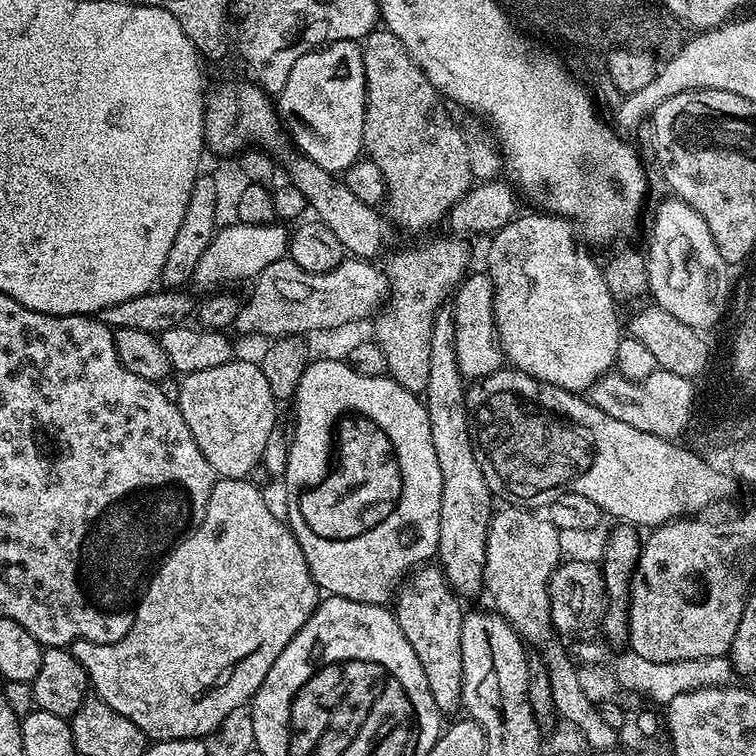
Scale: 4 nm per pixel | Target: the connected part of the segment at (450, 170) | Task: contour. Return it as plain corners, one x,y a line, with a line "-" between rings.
377,26
372,32
365,36
360,49
362,54
362,62
364,63
364,73
366,74
366,90
368,91
368,101
366,102
366,114
364,115
364,147
367,159
372,160
378,166
378,170
382,170
382,178
384,179
384,190
386,193
386,216
393,225
396,224
400,228
409,228
412,232
424,232
427,228
432,228
436,223
443,221
448,213
452,211
453,206
468,193
468,189
473,187
472,170
474,170
474,160
464,160
464,144
460,144
460,136
456,136
456,132
452,132
452,128
448,128
448,120
444,120
444,100
440,91
433,86
430,78
426,78
426,74
418,66
418,62
414,62
414,58
410,54
410,50
406,50
406,46
402,46
402,42
388,28

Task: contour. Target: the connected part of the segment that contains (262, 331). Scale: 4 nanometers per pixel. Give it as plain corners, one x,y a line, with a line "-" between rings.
289,258
270,262
255,277
252,297
243,301
235,331
277,338
369,318
385,303
389,293
387,275
372,264
375,263
364,258
348,258
329,272
308,273

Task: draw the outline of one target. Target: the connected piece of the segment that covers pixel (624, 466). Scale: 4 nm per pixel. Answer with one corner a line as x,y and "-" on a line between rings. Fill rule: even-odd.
619,431
612,434
616,448
600,448
592,476
584,476
584,484
576,484
576,495
594,501
601,513
609,512
617,521
651,530
689,514
703,513
708,510
704,508
735,494
738,481
734,477
718,474
683,443
671,439
657,442
658,437
648,432

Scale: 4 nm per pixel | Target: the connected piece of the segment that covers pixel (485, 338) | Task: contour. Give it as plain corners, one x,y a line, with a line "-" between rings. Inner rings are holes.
483,271
465,275
454,293
452,317
456,323
456,361
465,381
480,382
485,376
501,371
505,363
496,339
496,323
492,313
492,280

